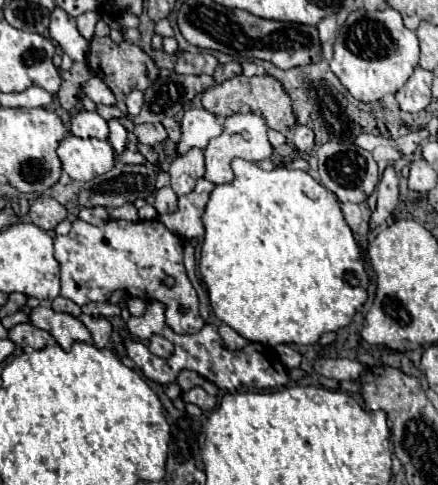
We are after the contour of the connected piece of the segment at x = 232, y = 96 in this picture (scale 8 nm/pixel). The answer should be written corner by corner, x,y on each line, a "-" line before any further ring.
239,74
231,80
225,80
223,84
217,84
213,88
205,90
201,96
201,102
203,102
203,108
215,116
227,118
227,116
233,116
239,112
253,112
253,114
261,116
265,120
265,124
273,130
287,132
287,130
295,128
295,114
291,108
289,94
283,90
279,80
275,80
273,76
267,76
267,74
265,76
253,76
253,78

